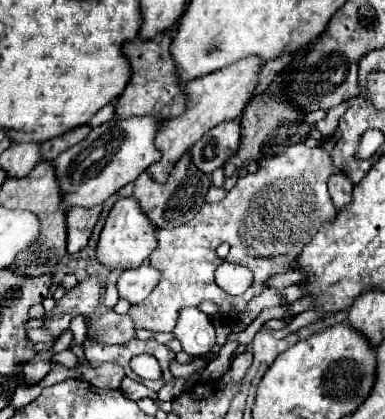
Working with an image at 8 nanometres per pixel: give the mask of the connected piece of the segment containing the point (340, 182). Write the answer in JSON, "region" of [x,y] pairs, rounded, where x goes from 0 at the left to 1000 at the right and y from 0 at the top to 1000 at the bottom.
{"region":[[[875,411],[855,420],[855,463],[875,501],[896,496],[912,482],[912,453],[917,453],[917,434],[896,425],[896,411]]]}

